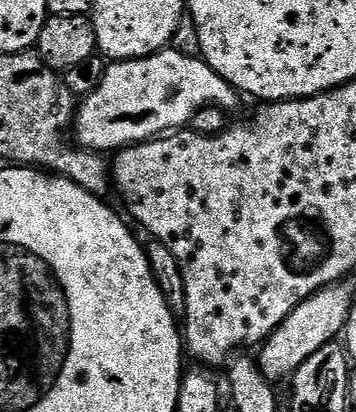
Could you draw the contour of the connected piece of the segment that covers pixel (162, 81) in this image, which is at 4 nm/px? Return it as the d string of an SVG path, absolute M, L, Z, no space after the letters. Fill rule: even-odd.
M167 47L147 57L107 64L96 91L81 98L77 106L72 137L81 148L106 155L181 130L204 108L234 109L238 100L238 90L216 75L201 56L189 57Z

